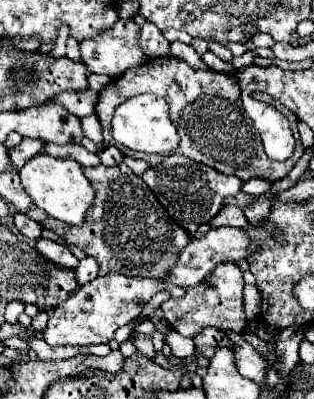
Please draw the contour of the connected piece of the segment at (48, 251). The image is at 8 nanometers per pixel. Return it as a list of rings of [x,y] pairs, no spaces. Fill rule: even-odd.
[[[38,237],[36,239],[36,249],[46,257],[50,259],[52,263],[60,265],[60,267],[68,267],[68,269],[76,269],[78,267],[78,259],[74,257],[74,253],[66,247],[66,245],[60,245],[60,243],[54,243],[50,239],[44,239],[44,237]]]

